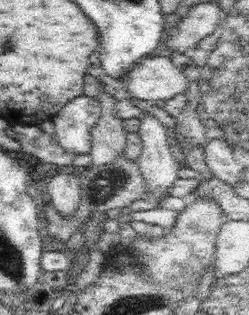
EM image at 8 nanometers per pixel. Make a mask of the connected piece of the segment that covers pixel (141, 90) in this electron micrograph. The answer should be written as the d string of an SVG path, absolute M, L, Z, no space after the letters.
M168 54L143 57L122 79L133 99L167 101L187 89L189 75L173 65Z

